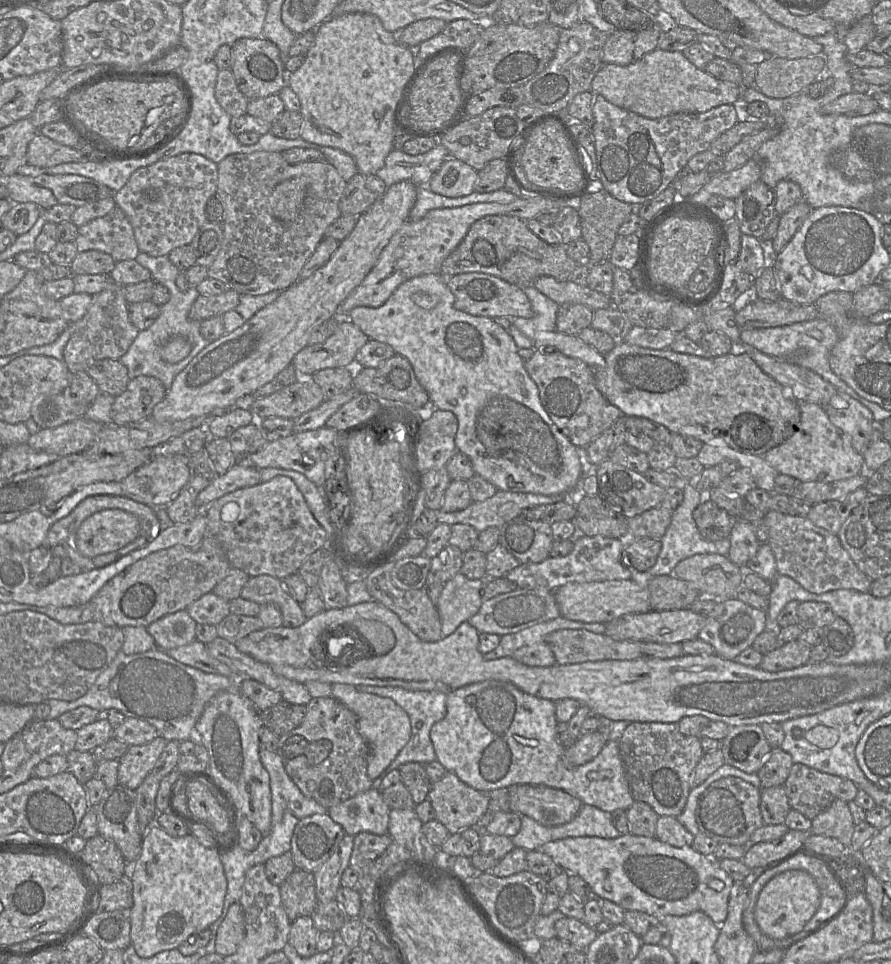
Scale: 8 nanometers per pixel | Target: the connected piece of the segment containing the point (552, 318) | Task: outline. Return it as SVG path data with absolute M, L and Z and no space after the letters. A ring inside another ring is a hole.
M533 286L523 288L534 312L532 318L508 318L530 340L540 331L556 331L559 304L542 294Z

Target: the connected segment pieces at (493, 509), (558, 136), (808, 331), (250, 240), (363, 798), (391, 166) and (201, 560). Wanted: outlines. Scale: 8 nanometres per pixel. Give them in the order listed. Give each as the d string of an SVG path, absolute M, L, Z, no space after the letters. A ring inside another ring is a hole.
M498 490L489 499L472 502L464 510L451 513L438 510L436 517L440 524L469 525L480 533L490 527L500 527L505 522L520 516L527 508L553 504L565 497L566 495L541 495Z
M546 121L532 131L520 154L519 161L529 181L553 193L573 195L582 191L586 186L565 130L556 121Z
M817 317L813 320L802 321L790 325L742 330L740 338L742 342L755 347L757 350L777 359L783 359L791 364L807 368L818 373L826 381L833 384L852 398L857 400L857 395L852 388L840 379L831 369L829 355L838 341L836 329L826 320Z
M258 151L249 154L231 154L217 166L216 194L224 204L225 219L222 224L222 246L212 265L207 268L208 278L223 282L229 289L240 295L257 296L287 289L299 280L300 272L324 238L326 229L341 216L339 201L347 182L327 161L289 164L280 152ZM297 177L304 177L306 180L302 209L292 223L282 223L271 215L269 198L279 183Z
M374 787L327 809L330 818L353 837L360 832L388 834L389 812L389 806Z
M441 143L416 156L393 150L387 155L384 166L375 175L383 180L387 187L401 181L410 181L417 187L426 187L448 159L450 153Z
M207 535L197 546L175 545L153 552L125 568L93 596L93 621L107 626L147 627L213 591L231 568L221 544Z

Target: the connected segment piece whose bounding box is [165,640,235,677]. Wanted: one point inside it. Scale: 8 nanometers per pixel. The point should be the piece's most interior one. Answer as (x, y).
(195, 654)

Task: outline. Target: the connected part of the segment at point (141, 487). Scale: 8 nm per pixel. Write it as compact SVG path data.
M184 455L154 456L121 483L124 496L151 507L166 507L190 478Z

